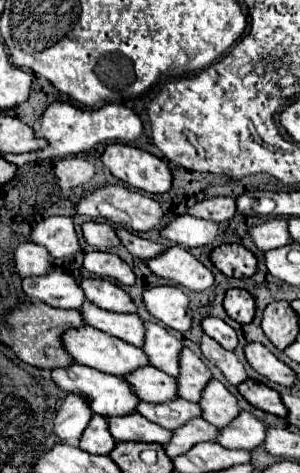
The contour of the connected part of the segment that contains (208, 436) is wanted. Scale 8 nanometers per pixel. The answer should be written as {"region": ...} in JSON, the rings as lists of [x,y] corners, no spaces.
{"region":[[[194,417],[192,421],[188,421],[188,425],[172,431],[172,439],[168,441],[168,445],[164,445],[164,451],[168,453],[168,457],[178,457],[200,441],[214,441],[216,433],[218,429],[214,425],[210,425],[202,417]]]}

